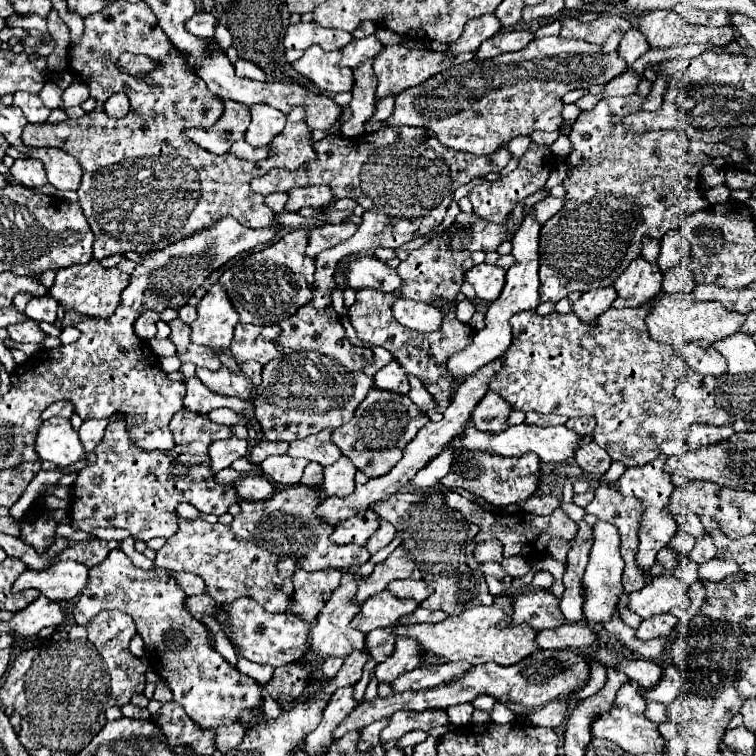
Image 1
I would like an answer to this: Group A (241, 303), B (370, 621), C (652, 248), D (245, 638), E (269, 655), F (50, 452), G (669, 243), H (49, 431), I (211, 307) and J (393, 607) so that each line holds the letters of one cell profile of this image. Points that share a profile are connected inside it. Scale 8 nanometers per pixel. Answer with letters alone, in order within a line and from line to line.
A
B J
C
D E
F H
G
I

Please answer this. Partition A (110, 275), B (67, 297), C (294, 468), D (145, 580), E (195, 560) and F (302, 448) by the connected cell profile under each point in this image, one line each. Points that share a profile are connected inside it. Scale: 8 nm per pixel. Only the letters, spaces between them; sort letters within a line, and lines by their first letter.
A B
C
D
E
F

